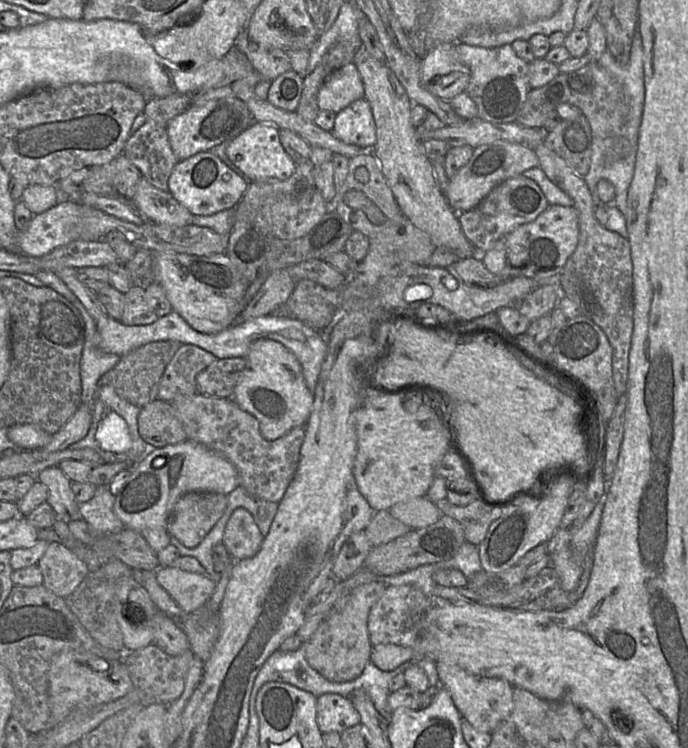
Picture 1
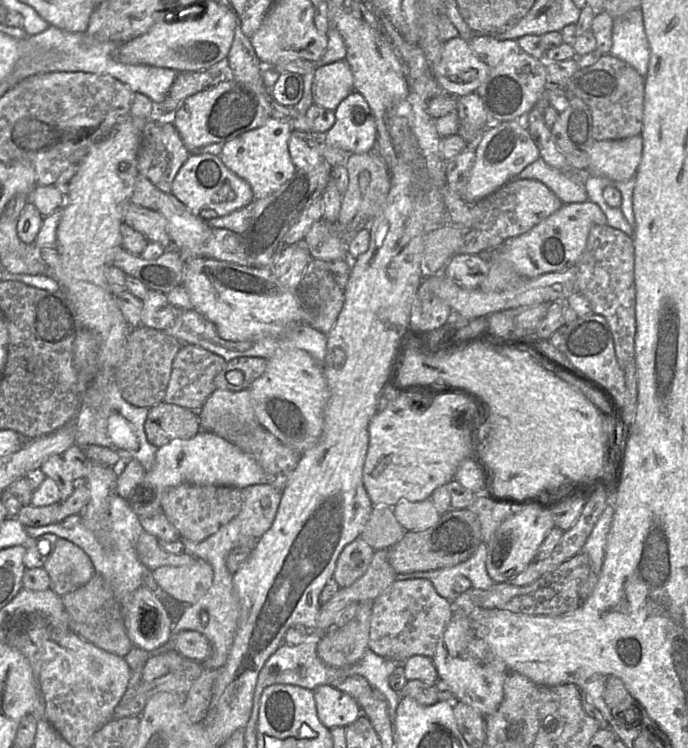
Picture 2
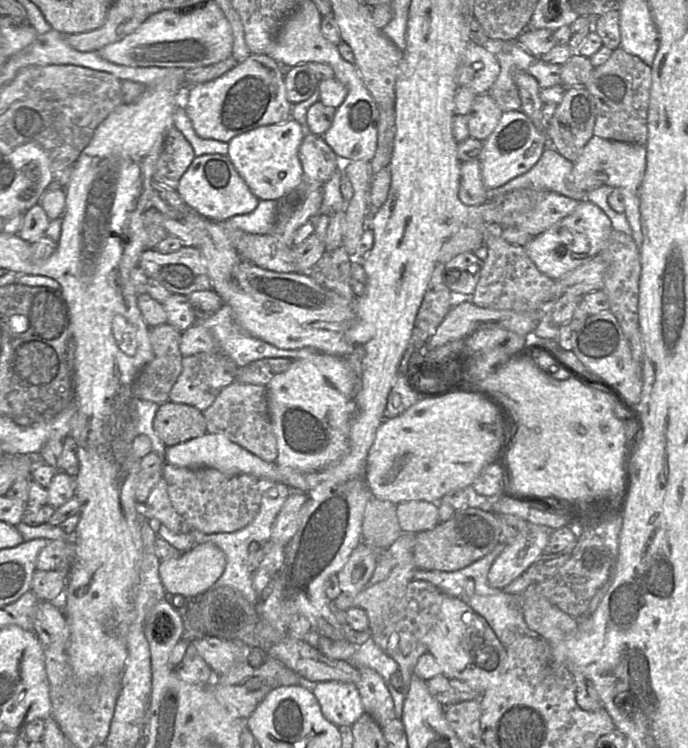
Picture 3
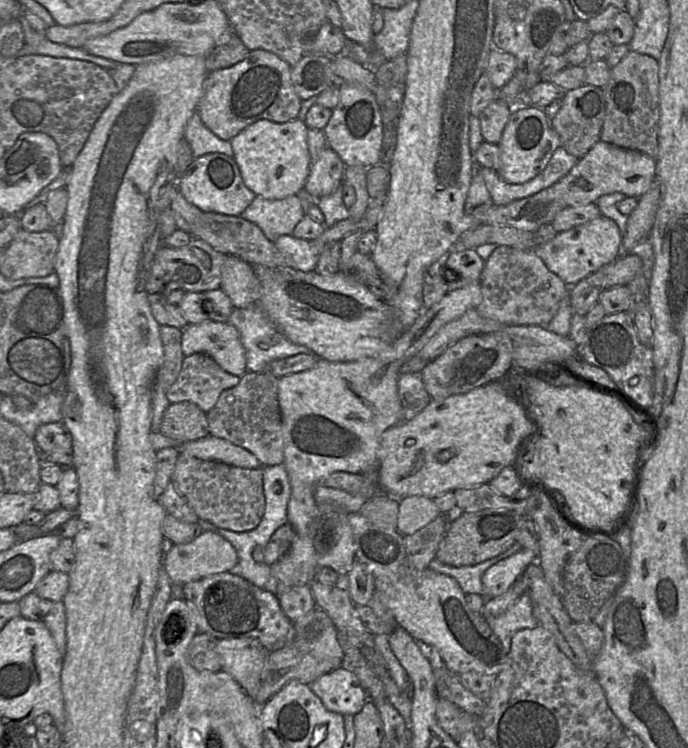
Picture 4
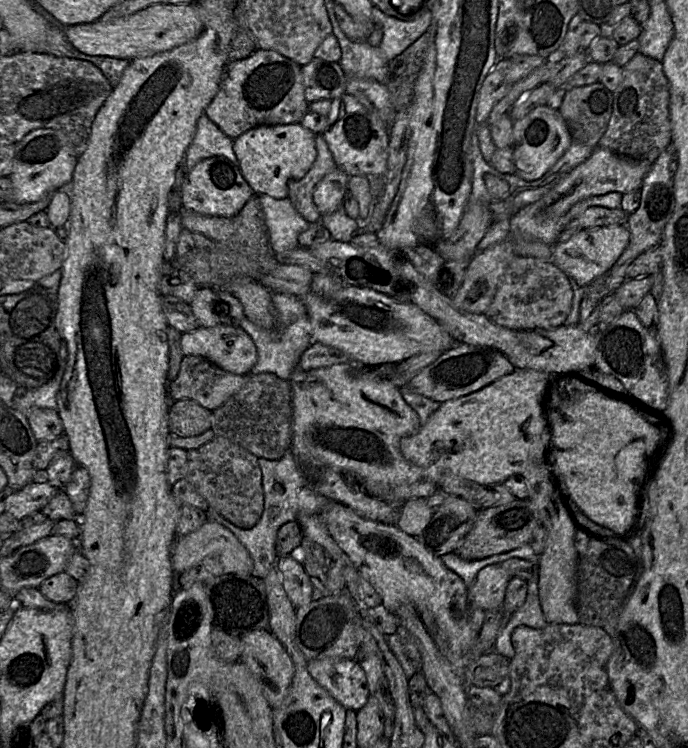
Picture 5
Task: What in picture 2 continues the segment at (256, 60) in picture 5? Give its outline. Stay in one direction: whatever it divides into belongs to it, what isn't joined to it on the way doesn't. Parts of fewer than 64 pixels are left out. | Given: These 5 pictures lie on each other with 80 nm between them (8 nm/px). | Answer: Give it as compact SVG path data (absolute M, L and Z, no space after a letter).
M224 80L187 97L170 121L189 150L213 143L225 143L240 134L262 126L270 117L273 99L269 91L257 93L234 80Z

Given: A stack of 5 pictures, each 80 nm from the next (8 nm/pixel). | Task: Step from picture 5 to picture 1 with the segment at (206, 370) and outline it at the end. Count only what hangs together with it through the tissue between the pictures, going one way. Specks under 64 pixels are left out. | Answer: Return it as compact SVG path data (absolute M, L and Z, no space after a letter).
M181 344L166 366L159 384L158 398L171 402L180 395L197 393L196 378L218 358L192 344Z

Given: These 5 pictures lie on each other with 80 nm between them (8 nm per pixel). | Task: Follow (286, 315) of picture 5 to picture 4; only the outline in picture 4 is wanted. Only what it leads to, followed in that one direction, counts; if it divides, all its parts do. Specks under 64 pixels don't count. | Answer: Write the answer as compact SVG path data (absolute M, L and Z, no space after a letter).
M258 307L234 308L228 323L236 327L240 333L246 354L247 371L265 373L271 361L312 352L308 347L290 341L268 314Z

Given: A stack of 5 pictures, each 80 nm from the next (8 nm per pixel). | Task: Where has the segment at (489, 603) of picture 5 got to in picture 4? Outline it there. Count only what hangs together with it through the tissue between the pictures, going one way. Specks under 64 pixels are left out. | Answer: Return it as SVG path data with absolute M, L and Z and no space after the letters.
M522 547L515 554L490 566L482 576L485 599L494 598L505 593L532 562L536 562L539 553Z

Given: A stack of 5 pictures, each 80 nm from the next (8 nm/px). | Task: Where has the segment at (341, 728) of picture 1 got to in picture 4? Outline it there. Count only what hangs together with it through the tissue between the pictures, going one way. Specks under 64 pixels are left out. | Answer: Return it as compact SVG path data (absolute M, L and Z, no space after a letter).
M344 666L323 674L310 687L327 710L343 716L360 713L369 700L358 677Z

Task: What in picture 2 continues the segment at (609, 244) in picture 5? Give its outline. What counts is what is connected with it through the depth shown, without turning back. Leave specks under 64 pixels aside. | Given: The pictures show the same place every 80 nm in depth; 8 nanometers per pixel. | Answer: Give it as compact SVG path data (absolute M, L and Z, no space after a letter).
M589 200L563 204L529 231L505 240L497 252L522 277L534 278L546 273L565 271L575 265L581 256L589 231L594 225L607 225L606 216L597 204Z

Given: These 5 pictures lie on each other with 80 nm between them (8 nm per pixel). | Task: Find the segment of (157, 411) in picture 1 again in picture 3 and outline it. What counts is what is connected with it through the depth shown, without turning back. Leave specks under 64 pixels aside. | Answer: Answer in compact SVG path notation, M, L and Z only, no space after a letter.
M171 401L160 404L153 420L153 428L166 447L208 433L202 411L188 404Z

